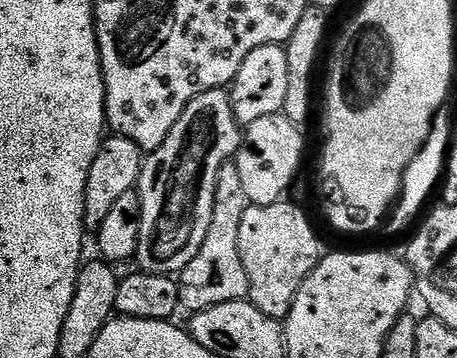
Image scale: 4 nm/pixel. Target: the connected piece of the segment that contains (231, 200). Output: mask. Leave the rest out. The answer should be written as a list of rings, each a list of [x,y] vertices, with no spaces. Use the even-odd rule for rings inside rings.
[[[233,162],[223,164],[217,178],[209,234],[205,234],[205,242],[201,242],[201,250],[197,250],[193,262],[189,262],[189,266],[185,266],[177,276],[179,303],[184,309],[188,308],[188,313],[194,314],[206,308],[221,306],[221,302],[248,299],[249,278],[241,262],[239,235],[241,218],[250,207],[249,194],[245,194],[245,185],[241,182],[241,174],[237,174],[237,166]]]

